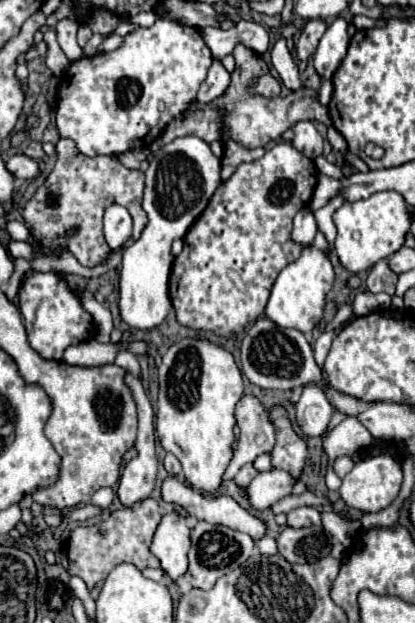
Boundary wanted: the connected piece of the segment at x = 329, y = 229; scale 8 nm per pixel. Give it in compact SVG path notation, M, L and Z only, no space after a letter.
M332 197L322 209L318 209L318 213L314 213L316 217L316 223L318 223L318 229L326 235L328 239L328 245L330 245L330 253L334 251L334 239L336 239L336 225L332 221L332 215L334 211L344 203L344 197Z

